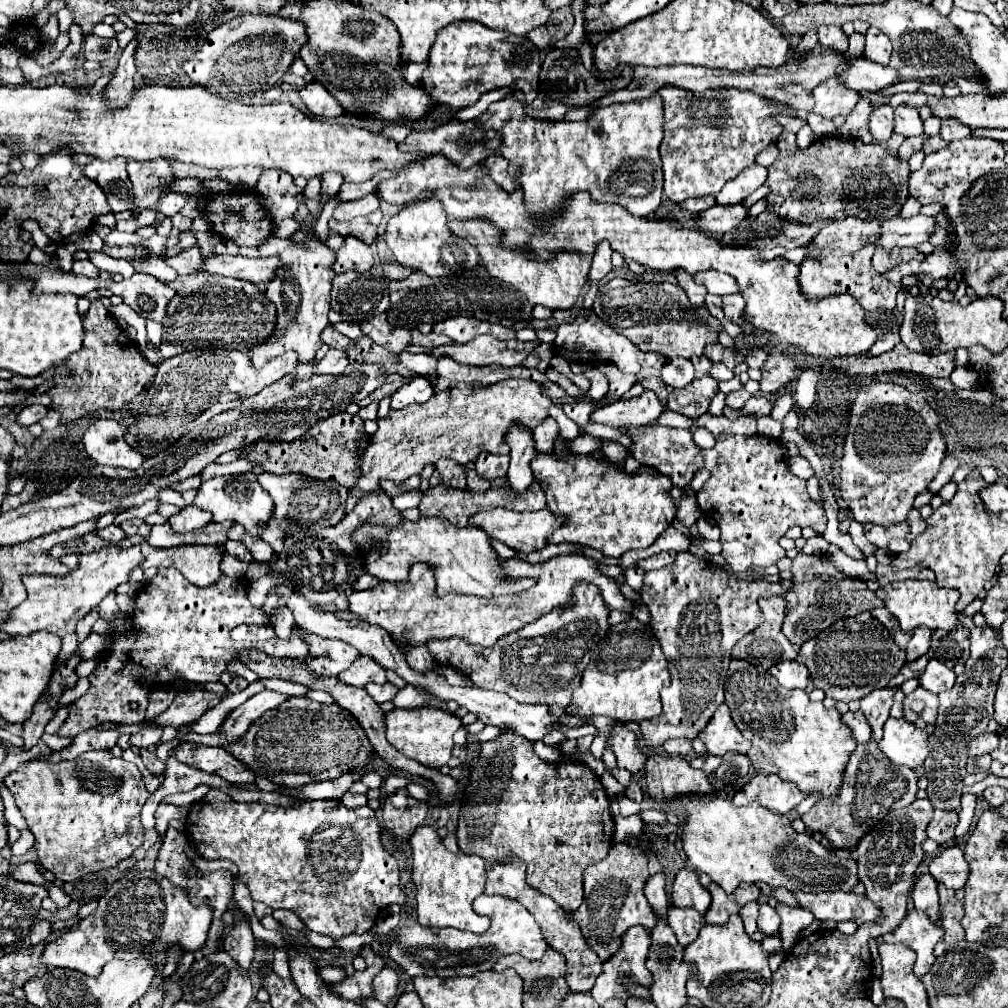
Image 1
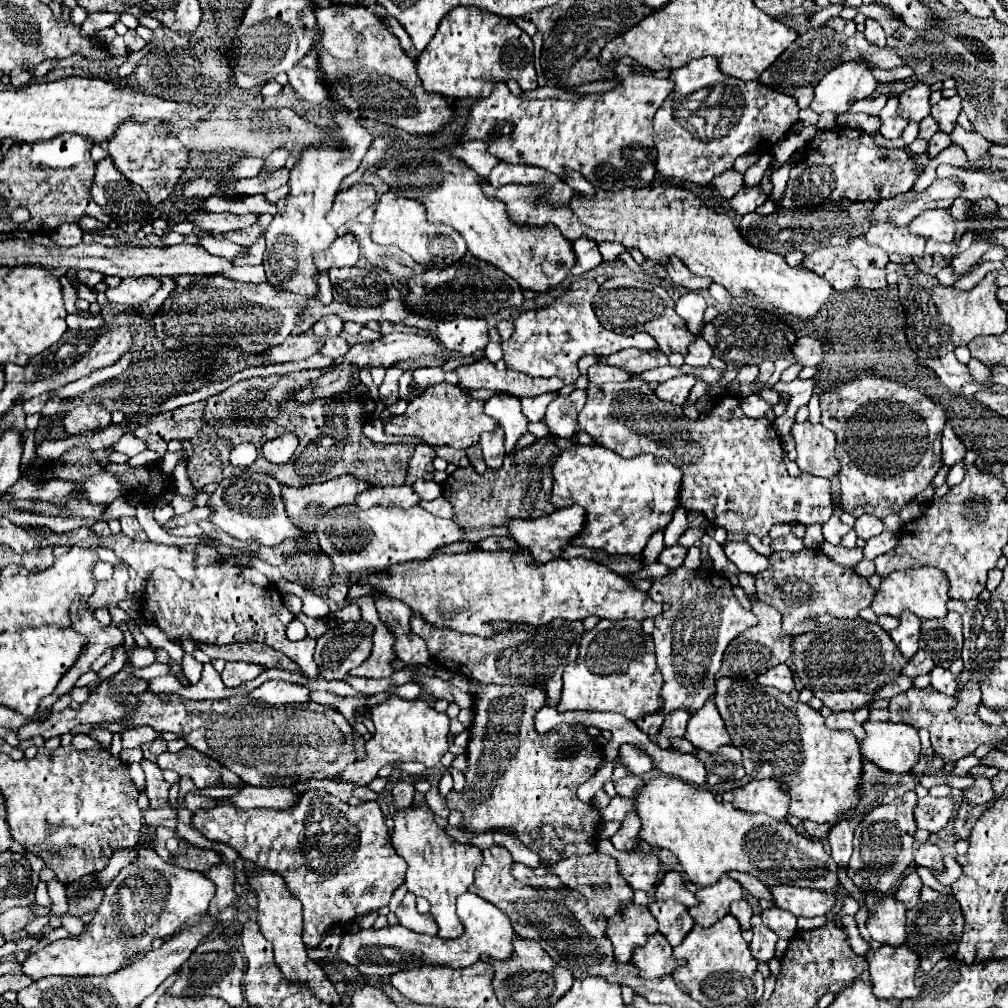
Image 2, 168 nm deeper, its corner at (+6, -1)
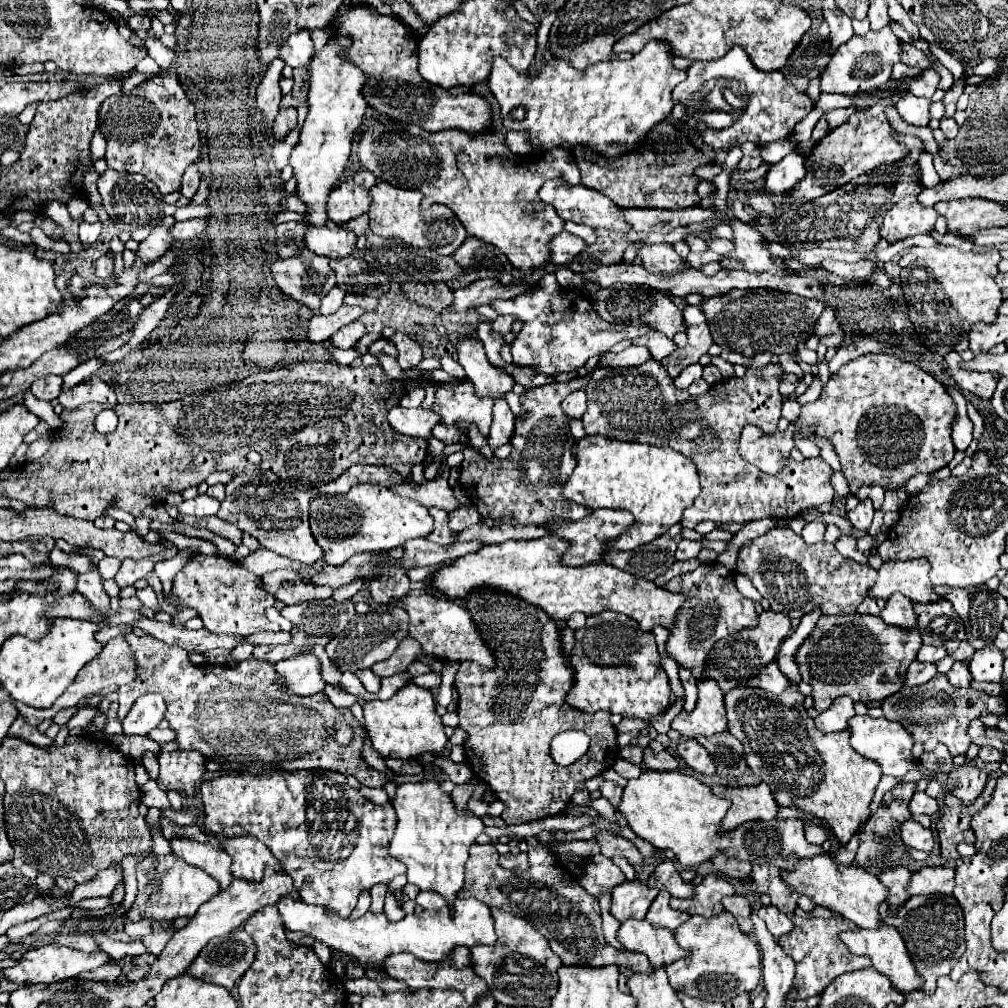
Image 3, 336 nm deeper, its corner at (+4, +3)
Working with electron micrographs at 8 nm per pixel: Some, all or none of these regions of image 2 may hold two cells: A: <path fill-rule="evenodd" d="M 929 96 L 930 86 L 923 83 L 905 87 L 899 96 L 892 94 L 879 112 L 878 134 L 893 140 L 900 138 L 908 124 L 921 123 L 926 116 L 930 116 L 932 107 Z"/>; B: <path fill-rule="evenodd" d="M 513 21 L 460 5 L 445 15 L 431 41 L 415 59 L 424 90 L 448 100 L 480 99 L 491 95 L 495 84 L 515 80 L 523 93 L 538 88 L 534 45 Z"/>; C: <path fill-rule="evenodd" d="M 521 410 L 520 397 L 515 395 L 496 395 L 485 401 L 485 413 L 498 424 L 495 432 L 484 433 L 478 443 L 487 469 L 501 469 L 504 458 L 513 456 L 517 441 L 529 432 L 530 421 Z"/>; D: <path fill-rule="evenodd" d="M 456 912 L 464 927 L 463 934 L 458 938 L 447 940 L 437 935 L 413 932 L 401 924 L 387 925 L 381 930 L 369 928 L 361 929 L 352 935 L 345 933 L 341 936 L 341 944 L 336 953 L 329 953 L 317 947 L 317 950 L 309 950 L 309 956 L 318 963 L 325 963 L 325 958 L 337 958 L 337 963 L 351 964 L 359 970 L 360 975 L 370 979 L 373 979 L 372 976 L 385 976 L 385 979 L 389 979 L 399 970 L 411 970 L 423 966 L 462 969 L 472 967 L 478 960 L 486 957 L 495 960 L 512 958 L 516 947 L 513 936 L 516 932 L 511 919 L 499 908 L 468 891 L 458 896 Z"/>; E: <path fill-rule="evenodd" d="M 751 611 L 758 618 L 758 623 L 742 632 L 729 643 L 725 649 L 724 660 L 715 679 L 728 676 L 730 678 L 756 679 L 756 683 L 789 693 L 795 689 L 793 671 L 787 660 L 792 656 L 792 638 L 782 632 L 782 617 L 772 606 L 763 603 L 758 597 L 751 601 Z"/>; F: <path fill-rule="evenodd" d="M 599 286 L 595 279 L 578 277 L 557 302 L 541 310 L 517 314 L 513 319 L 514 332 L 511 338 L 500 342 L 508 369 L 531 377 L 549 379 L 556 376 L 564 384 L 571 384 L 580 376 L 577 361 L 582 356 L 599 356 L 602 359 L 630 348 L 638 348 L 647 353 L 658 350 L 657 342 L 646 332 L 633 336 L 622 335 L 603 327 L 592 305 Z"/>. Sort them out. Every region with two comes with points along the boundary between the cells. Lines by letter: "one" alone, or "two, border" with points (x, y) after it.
A: two, border (898, 96), (897, 112), (908, 123)
B: one
C: two, border (498, 427), (501, 428), (503, 433), (503, 447), (506, 455)
D: one
E: two, border (784, 663), (769, 667), (756, 679)
F: one

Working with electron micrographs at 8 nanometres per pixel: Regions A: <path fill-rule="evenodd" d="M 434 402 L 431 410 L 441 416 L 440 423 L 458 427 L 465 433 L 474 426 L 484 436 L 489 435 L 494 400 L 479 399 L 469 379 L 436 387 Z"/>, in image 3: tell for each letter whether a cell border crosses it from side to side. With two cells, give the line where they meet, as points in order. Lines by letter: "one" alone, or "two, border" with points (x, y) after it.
A: one

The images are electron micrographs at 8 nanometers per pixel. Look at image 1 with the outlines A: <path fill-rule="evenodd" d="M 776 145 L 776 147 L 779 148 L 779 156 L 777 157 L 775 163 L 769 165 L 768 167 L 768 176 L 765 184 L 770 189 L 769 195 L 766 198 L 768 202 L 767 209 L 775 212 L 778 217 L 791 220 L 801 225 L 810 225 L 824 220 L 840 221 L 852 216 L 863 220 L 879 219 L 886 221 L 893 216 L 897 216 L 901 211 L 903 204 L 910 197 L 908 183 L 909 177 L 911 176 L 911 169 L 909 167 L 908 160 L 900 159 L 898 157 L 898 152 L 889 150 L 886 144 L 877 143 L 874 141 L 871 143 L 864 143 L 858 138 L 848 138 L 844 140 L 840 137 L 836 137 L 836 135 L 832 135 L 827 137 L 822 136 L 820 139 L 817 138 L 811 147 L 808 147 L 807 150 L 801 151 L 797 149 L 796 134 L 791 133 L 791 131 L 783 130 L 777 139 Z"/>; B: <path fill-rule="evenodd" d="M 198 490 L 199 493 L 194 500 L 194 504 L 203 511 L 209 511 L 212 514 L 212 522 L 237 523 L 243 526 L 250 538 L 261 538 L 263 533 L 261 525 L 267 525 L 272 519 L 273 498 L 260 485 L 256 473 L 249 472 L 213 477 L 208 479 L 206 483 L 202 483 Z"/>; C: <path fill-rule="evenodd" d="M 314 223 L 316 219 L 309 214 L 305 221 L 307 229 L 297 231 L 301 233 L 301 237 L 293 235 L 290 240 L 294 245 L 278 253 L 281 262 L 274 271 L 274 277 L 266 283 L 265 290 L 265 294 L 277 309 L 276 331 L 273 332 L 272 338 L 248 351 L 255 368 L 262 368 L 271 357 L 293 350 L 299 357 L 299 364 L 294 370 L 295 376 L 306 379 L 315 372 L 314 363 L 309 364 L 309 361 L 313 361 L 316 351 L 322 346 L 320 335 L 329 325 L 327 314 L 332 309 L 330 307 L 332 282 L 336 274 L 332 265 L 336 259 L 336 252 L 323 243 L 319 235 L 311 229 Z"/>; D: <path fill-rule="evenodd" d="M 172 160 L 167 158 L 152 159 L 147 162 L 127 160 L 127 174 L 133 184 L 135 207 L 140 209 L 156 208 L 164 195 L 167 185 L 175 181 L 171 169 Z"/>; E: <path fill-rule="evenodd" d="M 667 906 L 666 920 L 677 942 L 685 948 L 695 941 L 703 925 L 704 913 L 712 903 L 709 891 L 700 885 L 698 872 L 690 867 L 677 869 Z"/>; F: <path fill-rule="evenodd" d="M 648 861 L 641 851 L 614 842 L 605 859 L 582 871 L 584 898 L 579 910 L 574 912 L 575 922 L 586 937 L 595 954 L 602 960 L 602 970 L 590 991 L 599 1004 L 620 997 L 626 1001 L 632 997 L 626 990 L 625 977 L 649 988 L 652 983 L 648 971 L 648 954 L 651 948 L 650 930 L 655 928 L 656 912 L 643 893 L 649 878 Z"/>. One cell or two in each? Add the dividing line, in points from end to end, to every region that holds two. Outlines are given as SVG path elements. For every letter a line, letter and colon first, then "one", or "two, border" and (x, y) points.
A: one
B: one
C: one
D: one
E: two, border (669, 903), (676, 906), (692, 906), (703, 914)
F: two, border (649, 930), (640, 924), (630, 926), (619, 937), (617, 949), (602, 962)

